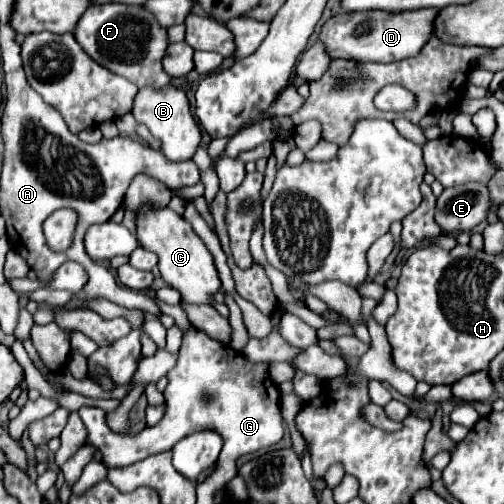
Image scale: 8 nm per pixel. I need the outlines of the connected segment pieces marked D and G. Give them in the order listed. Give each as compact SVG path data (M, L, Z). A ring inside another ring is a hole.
M418 9L410 13L382 13L382 11L362 11L362 13L340 13L330 17L318 35L324 43L326 53L332 59L394 59L402 61L414 57L424 45L426 37L432 37L432 21L438 15L434 9Z
M160 303L162 313L176 319L176 325L186 329L180 347L178 365L166 375L168 385L164 389L166 411L160 423L154 427L144 427L140 433L114 433L106 425L106 413L98 407L80 407L80 417L88 427L88 439L96 441L98 451L102 453L102 465L106 469L120 469L132 463L138 463L154 453L162 453L172 449L182 437L188 433L196 433L202 429L214 429L222 435L226 443L224 463L218 463L210 481L228 483L236 477L236 459L246 453L256 453L258 449L270 447L278 443L284 435L284 423L280 415L280 393L268 377L266 363L250 363L244 355L228 349L224 343L210 339L204 331L192 329L182 305L166 305ZM208 393L210 401L202 403L200 395Z

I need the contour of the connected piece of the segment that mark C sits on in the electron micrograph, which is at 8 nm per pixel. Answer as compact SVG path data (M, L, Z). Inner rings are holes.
M142 207L136 215L136 229L138 229L138 243L144 249L150 249L158 255L158 269L162 279L180 293L180 301L184 305L212 305L216 293L220 291L222 283L218 271L214 267L212 255L202 243L202 239L192 231L190 223L186 223L178 213L172 209L152 211L150 207Z

